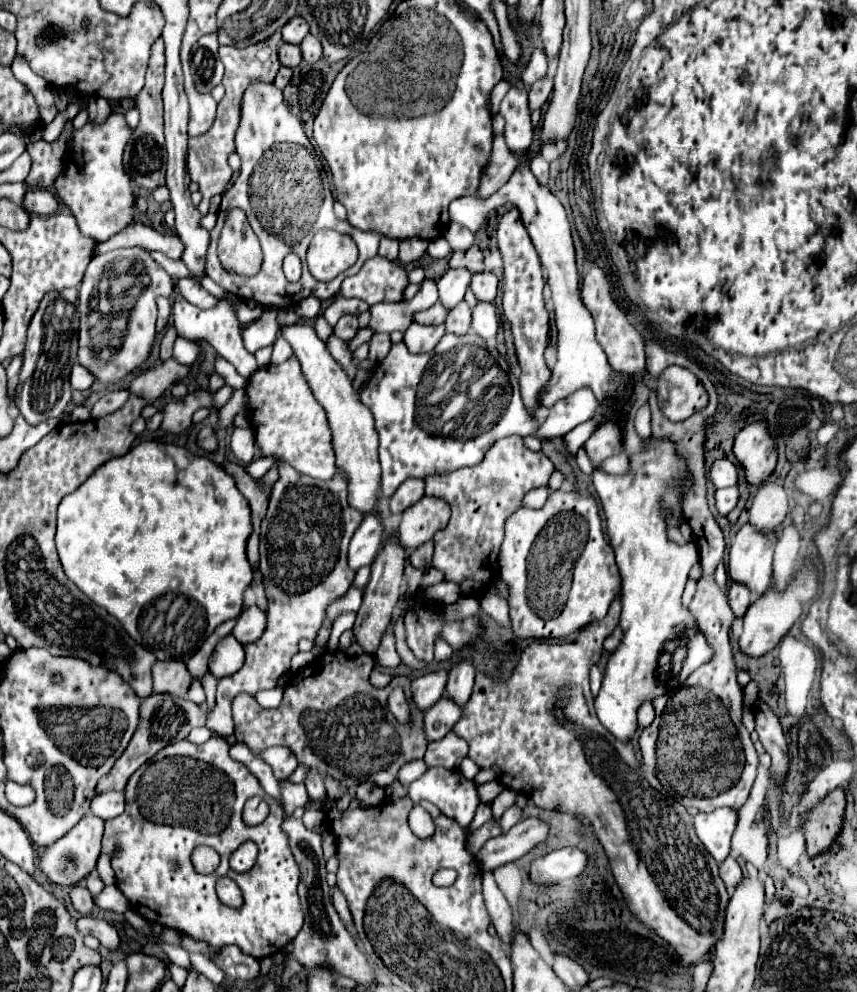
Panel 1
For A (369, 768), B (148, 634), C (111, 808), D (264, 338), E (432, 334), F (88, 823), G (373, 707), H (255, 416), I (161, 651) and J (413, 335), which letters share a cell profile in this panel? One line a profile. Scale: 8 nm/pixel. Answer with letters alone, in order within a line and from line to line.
A G
B I
C
D
E J
F
H

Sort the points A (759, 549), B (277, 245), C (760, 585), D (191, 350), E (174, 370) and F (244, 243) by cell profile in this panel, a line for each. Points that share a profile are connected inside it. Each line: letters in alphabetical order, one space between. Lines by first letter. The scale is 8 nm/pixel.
A C
B
D
E
F

